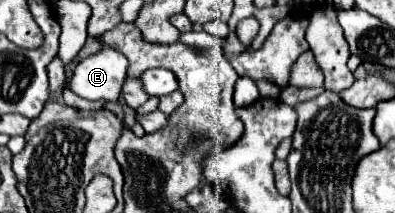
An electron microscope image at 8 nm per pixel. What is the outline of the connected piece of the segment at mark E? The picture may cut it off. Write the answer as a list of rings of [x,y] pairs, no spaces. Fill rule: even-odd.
[[[100,49],[74,69],[68,89],[88,101],[118,101],[128,61],[116,49]]]

